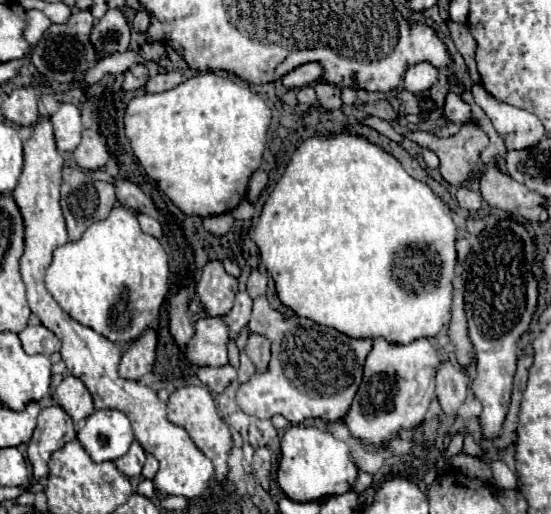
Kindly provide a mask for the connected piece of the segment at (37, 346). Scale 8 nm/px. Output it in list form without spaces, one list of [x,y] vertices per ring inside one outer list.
[[[42,324],[26,326],[18,336],[22,340],[22,348],[26,354],[52,356],[54,352],[60,350],[60,340]]]

